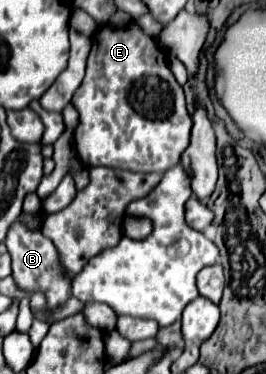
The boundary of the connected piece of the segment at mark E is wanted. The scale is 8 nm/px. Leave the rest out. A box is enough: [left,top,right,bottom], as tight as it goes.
[73,22,191,172]

